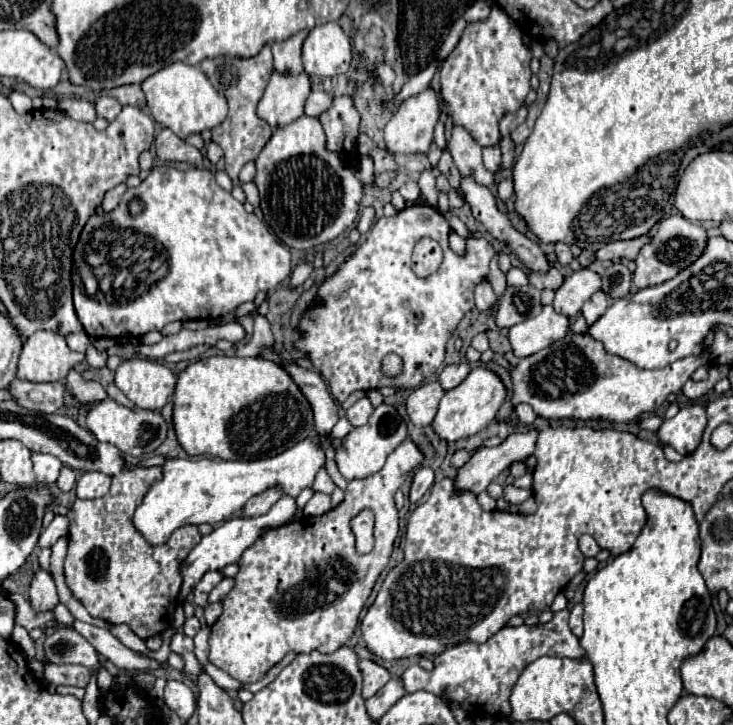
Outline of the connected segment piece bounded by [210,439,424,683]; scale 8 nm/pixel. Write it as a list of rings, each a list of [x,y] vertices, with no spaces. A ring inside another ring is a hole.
[[[406,439],[398,449],[390,453],[386,465],[378,473],[366,479],[350,481],[346,487],[346,497],[338,507],[330,509],[322,517],[300,517],[282,527],[270,529],[252,547],[248,547],[238,561],[240,571],[234,577],[234,587],[222,599],[224,611],[220,619],[212,625],[210,661],[240,683],[254,683],[260,681],[268,673],[268,669],[272,669],[290,651],[334,653],[336,649],[340,649],[352,637],[354,627],[358,623],[358,615],[392,555],[392,545],[398,535],[398,511],[394,505],[394,493],[404,483],[406,473],[418,467],[422,459],[424,457],[420,449],[410,439]],[[362,509],[372,509],[374,513],[374,549],[368,555],[356,553],[356,537],[350,529],[350,521]],[[308,607],[318,609],[322,613],[310,613],[308,617]]]

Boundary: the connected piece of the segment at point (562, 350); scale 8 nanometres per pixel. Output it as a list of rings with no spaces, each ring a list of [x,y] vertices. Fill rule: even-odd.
[[[572,331],[566,333],[566,337],[562,341],[556,341],[554,345],[524,357],[512,371],[512,409],[516,409],[516,405],[520,403],[528,403],[534,413],[542,419],[580,419],[580,421],[610,421],[610,423],[624,423],[624,421],[632,421],[638,419],[642,413],[652,413],[656,411],[670,393],[678,393],[682,389],[682,385],[690,379],[690,375],[700,367],[700,365],[708,365],[708,353],[702,355],[692,355],[680,361],[670,363],[664,369],[656,369],[656,371],[648,371],[648,369],[640,369],[633,364],[628,364],[626,359],[606,353],[606,349],[602,347],[600,341],[594,341],[588,333],[576,335]]]

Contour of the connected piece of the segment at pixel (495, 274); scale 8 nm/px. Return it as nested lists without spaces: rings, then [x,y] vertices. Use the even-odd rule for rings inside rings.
[[[498,255],[490,261],[490,273],[486,275],[486,281],[492,285],[494,293],[502,297],[502,293],[506,291],[506,275],[498,269]]]

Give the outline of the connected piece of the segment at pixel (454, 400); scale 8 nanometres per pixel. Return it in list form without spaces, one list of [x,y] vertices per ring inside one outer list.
[[[476,367],[470,371],[466,381],[462,381],[462,385],[444,393],[438,413],[432,421],[434,433],[446,443],[456,443],[460,439],[472,437],[480,429],[484,429],[488,423],[494,421],[494,415],[500,409],[500,405],[504,403],[504,399],[506,399],[506,389],[504,389],[502,381],[492,371],[488,371],[484,367]]]

